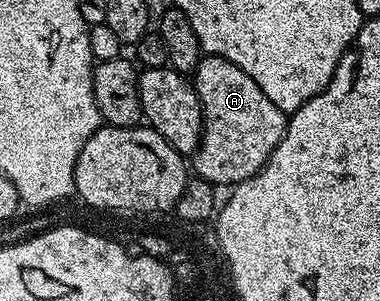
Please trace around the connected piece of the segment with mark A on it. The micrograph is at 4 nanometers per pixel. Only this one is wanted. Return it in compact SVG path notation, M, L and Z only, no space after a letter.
M201 56L194 84L204 107L204 133L194 154L195 176L211 181L216 187L241 185L268 163L274 147L278 147L286 131L288 117L266 99L266 91L262 91L246 71L221 57Z

